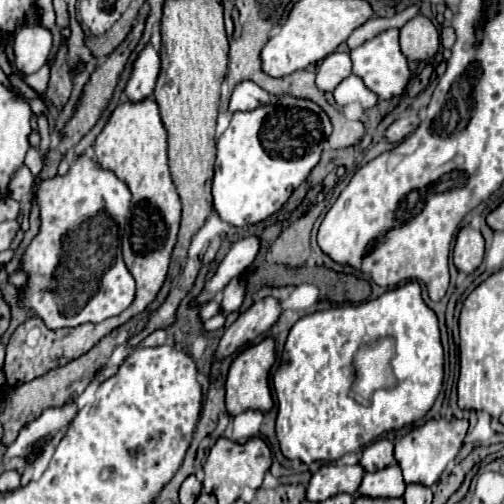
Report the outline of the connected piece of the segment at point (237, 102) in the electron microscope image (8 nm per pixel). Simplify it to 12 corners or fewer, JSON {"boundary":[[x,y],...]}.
{"boundary":[[239,82],[229,112],[255,110],[269,94],[255,82]]}

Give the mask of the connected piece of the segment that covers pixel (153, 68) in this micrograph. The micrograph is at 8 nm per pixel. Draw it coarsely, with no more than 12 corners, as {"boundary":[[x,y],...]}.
{"boundary":[[149,44],[125,88],[129,102],[153,98],[161,60]]}

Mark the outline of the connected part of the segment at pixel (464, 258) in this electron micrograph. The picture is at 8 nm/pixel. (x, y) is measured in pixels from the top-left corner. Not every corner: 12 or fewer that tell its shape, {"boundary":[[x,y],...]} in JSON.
{"boundary":[[463,226],[453,248],[457,270],[471,274],[483,260],[481,232]]}

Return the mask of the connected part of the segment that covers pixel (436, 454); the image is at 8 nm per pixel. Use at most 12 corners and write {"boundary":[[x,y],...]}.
{"boundary":[[433,418],[395,444],[407,484],[431,486],[469,422]]}

